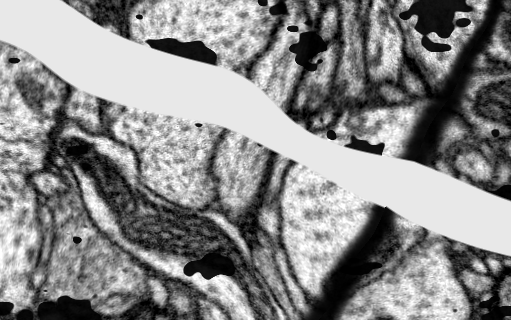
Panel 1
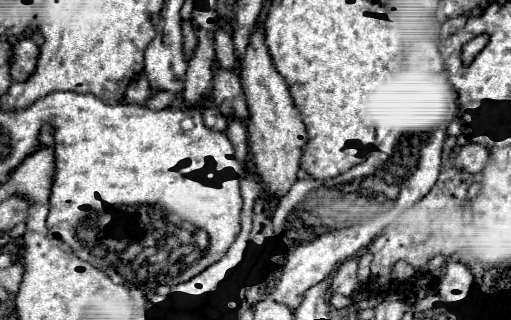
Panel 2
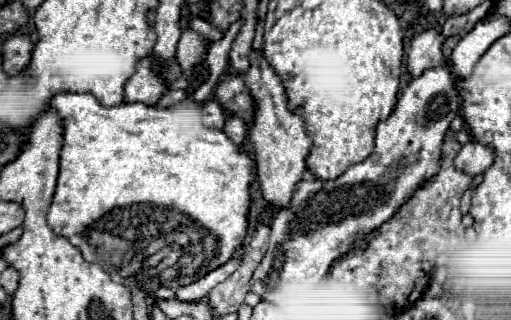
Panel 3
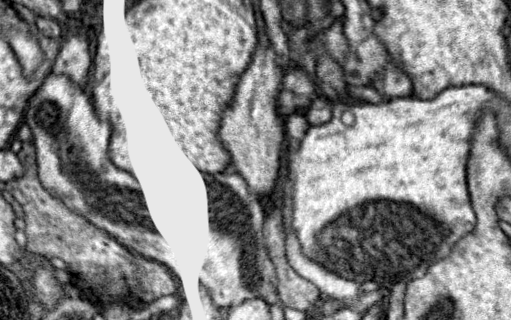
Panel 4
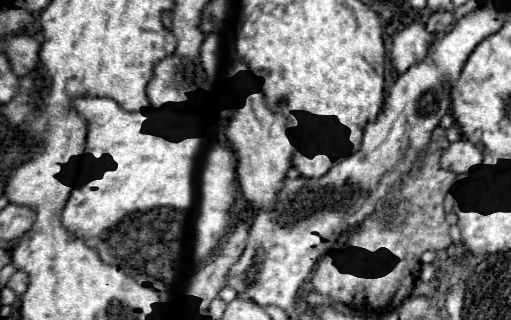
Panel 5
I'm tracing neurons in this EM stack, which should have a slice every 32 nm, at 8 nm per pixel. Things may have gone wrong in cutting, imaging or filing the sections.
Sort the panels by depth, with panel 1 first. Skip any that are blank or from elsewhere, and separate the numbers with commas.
1, 2, 4, 3, 5

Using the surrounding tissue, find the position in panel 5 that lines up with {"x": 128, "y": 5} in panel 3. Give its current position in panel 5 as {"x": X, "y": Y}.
{"x": 141, "y": 7}

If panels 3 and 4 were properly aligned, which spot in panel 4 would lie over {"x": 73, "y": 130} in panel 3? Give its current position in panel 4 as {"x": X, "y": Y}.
{"x": 461, "y": 124}

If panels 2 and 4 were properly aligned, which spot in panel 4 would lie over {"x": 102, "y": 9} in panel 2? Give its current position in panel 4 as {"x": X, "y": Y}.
{"x": 437, "y": 2}

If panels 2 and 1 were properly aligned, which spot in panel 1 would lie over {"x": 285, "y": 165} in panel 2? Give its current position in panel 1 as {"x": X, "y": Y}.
{"x": 229, "y": 197}

